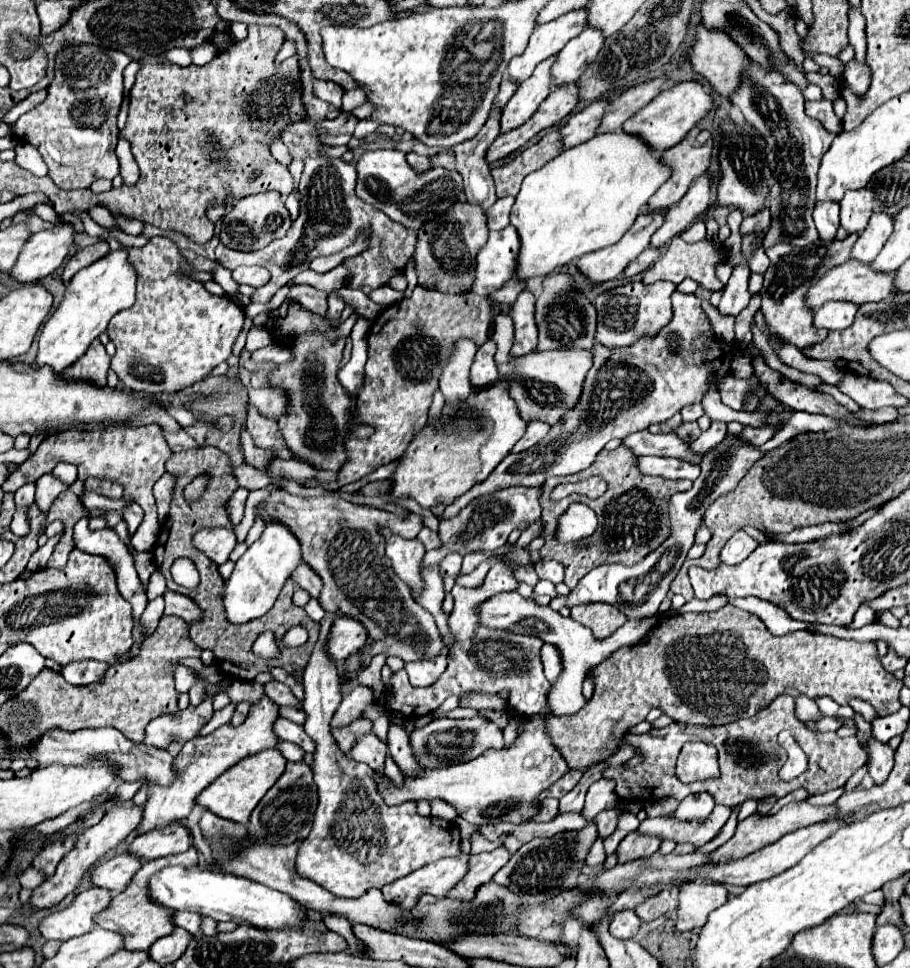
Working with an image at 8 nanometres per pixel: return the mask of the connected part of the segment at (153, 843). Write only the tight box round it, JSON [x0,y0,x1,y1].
[125,825,191,861]

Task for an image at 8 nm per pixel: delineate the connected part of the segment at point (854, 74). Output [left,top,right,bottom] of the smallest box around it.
[843,59,871,95]

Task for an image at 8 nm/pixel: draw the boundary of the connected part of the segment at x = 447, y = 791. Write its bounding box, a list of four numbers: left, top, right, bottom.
[377,713,569,825]

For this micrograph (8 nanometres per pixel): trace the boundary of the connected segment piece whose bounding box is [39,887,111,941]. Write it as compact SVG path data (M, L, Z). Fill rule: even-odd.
M91 887L75 895L75 899L61 911L47 915L39 923L39 931L47 941L67 941L79 937L93 927L93 915L103 911L111 901L111 893Z

